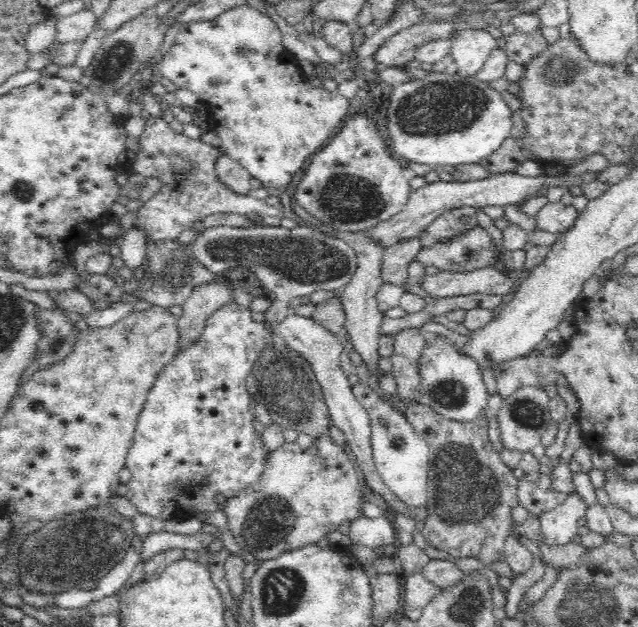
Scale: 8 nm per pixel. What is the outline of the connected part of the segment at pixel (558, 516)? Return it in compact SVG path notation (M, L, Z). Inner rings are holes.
M574 493L569 495L563 505L543 513L540 517L540 531L543 541L549 546L562 546L578 540L579 525L577 521L585 517L587 509L587 503Z

